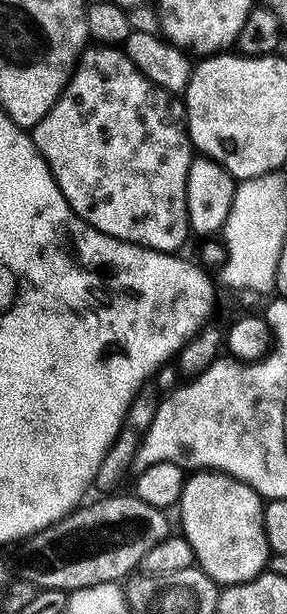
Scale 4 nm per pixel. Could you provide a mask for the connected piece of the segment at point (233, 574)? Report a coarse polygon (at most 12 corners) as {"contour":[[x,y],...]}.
{"contour":[[196,472],[178,503],[182,536],[227,588],[265,573],[259,494]]}

